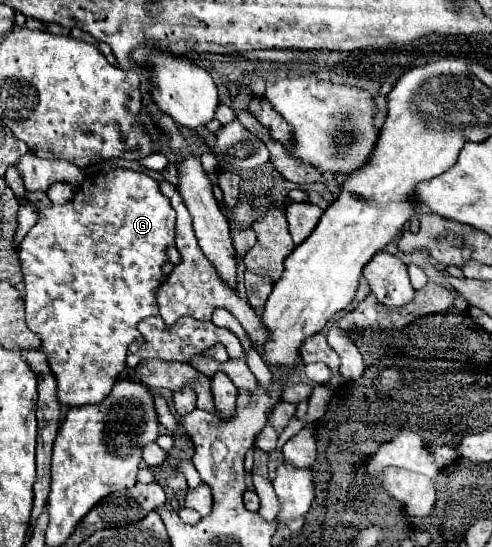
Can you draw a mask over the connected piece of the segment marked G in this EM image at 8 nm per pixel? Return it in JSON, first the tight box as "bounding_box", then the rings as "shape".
{"bounding_box":[19,170,175,406],"shape":[[[115,170],[109,174],[99,174],[93,182],[83,182],[79,192],[73,196],[71,202],[59,206],[53,204],[49,208],[43,208],[39,212],[37,224],[29,230],[29,234],[23,238],[19,244],[19,260],[21,260],[21,270],[25,274],[25,312],[27,312],[27,326],[41,338],[41,350],[47,356],[49,368],[57,380],[57,398],[65,406],[85,406],[85,404],[101,404],[105,396],[111,392],[113,384],[117,382],[119,374],[125,368],[125,354],[129,344],[135,340],[141,340],[141,334],[137,330],[137,324],[143,318],[159,314],[157,304],[155,304],[155,290],[161,284],[161,266],[167,262],[165,250],[173,246],[175,238],[175,210],[171,208],[169,200],[161,194],[157,180],[143,172],[135,170]]]}

